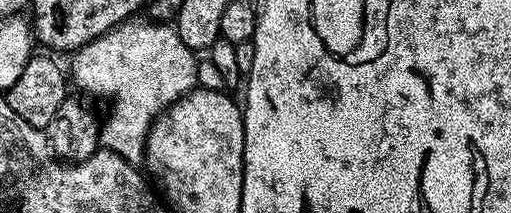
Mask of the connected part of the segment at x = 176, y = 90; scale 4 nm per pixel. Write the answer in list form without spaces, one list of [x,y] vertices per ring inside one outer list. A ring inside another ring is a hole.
[[[129,19],[117,25],[115,29],[111,29],[109,33],[103,33],[90,44],[75,50],[71,54],[70,81],[75,88],[77,85],[81,89],[79,90],[81,94],[93,93],[96,97],[109,97],[112,100],[112,110],[109,111],[108,118],[103,118],[100,126],[99,144],[109,149],[111,153],[122,155],[122,159],[140,163],[144,159],[144,140],[148,138],[152,122],[165,112],[168,106],[197,88],[198,57],[193,49],[186,47],[186,43],[182,43],[182,39],[171,24],[157,23],[152,19],[136,20],[140,19]]]

